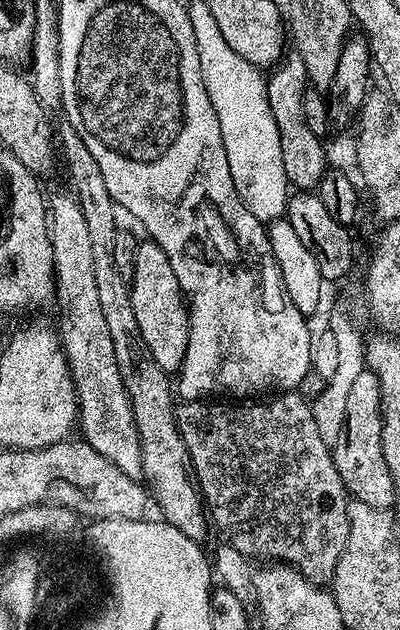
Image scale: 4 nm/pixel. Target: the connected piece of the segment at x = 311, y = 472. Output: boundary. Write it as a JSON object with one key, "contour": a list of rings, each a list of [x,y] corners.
{"contour":[[[301,391],[284,392],[275,395],[267,404],[254,404],[258,402],[207,402],[206,400],[186,400],[179,403],[176,408],[178,429],[182,435],[182,441],[188,450],[192,475],[201,492],[205,507],[208,509],[209,519],[223,532],[223,537],[228,538],[228,543],[236,550],[240,550],[247,558],[263,556],[266,562],[281,562],[296,568],[306,580],[313,584],[326,586],[334,579],[336,562],[340,562],[340,554],[348,542],[348,493],[340,474],[334,465],[331,445],[320,434],[320,428],[316,426],[314,409],[309,399],[302,397]]]}

